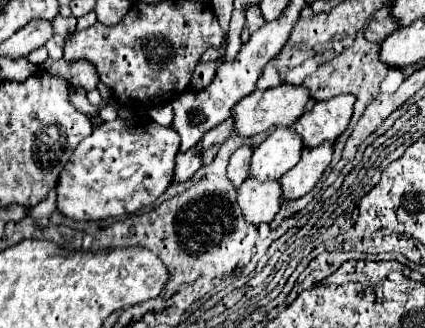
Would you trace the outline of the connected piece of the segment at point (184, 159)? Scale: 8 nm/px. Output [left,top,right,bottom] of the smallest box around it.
[173,145,201,183]

